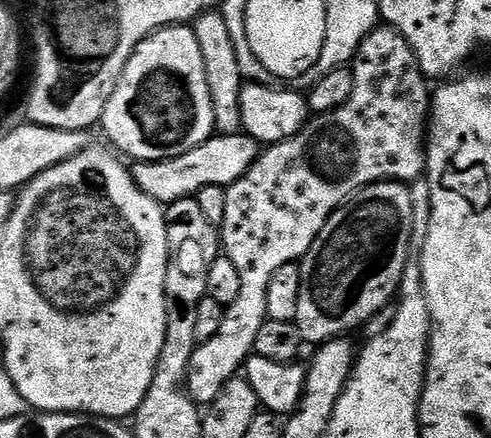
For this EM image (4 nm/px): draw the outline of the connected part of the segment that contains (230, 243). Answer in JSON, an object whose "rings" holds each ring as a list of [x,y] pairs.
{"rings":[[[379,25],[359,45],[352,70],[354,92],[343,107],[311,118],[299,135],[267,146],[252,169],[226,188],[226,216],[220,228],[220,247],[240,273],[240,297],[225,308],[220,333],[194,349],[190,362],[190,396],[199,405],[216,401],[224,385],[245,368],[247,357],[254,354],[256,336],[267,320],[268,281],[272,281],[272,273],[306,256],[334,210],[373,183],[390,180],[409,184],[423,178],[432,87],[416,61],[416,53],[412,53],[401,33],[389,25]]]}

